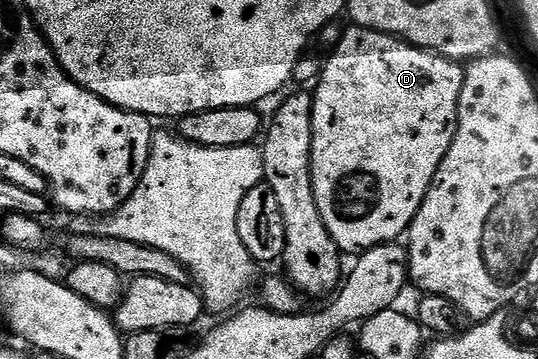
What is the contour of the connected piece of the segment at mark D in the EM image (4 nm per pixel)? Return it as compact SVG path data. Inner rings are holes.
M348 26L348 29L345 30L344 37L336 44L336 53L325 62L324 69L320 72L320 81L317 82L316 88L314 87L312 92L312 185L314 186L314 202L318 202L318 214L322 214L322 222L326 222L326 230L330 234L330 238L334 238L334 242L341 253L359 254L379 244L390 244L399 241L407 233L408 227L412 225L412 219L418 214L418 210L434 182L434 174L438 174L438 166L442 166L442 158L446 158L446 150L450 150L450 146L456 137L458 102L462 94L463 81L464 68L457 61L447 60L445 56L438 52L430 52L426 48L417 48L415 44L410 44L408 41L400 39L399 36L392 36L389 32L375 32L372 28L357 28L355 26Z

